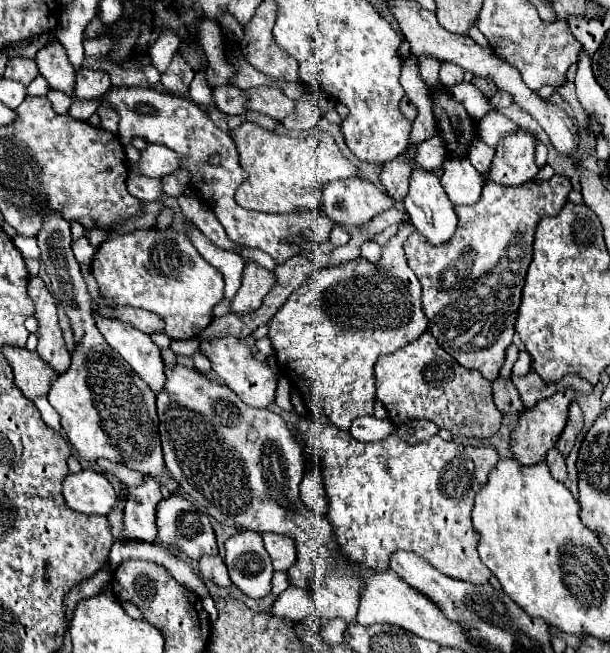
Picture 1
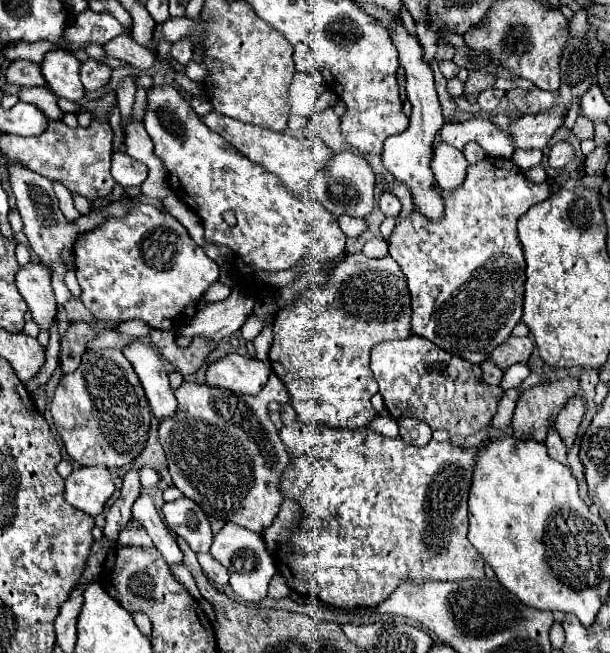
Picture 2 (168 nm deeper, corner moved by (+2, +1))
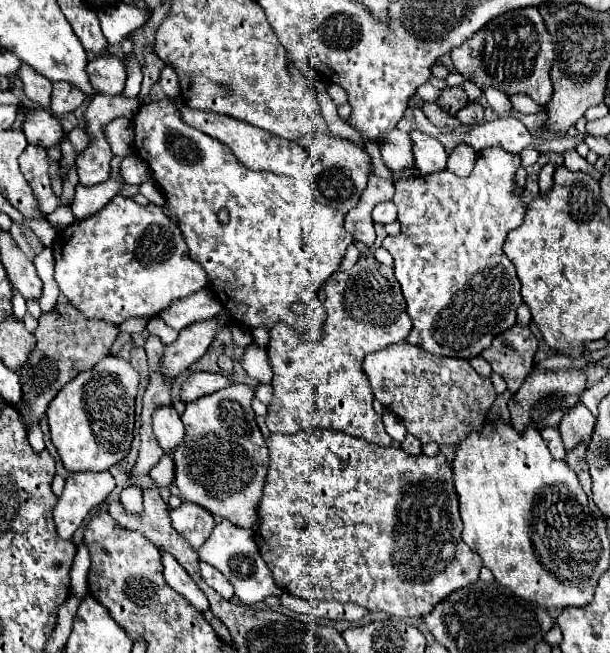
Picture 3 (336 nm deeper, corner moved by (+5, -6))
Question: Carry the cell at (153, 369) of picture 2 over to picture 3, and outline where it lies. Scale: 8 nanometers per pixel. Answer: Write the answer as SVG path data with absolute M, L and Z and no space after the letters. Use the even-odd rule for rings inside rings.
M161 407L153 413L153 433L165 453L173 453L173 449L183 443L185 427L173 407Z

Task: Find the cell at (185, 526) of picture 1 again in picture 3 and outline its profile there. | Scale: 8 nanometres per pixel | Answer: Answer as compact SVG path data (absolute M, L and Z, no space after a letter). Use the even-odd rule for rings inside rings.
M183 503L181 507L171 509L171 521L173 527L191 543L193 549L199 549L215 527L213 515L193 503Z

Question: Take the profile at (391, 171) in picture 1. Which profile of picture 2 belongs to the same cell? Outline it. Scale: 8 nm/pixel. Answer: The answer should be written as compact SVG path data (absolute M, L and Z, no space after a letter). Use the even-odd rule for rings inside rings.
M380 196L378 206L386 216L398 216L400 214L400 200L396 196Z

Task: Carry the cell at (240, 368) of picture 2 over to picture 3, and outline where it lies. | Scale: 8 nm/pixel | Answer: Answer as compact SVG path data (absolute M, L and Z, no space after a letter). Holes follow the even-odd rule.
M195 371L189 375L189 379L181 385L181 401L191 403L197 397L215 393L229 385L229 379L219 373L207 373L207 371Z

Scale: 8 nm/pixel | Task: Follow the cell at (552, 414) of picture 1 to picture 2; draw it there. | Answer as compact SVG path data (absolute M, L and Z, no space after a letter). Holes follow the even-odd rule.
M566 376L558 382L544 382L538 384L530 390L526 390L524 394L520 394L520 398L516 400L516 410L514 410L514 418L512 418L512 430L514 430L514 438L516 440L536 440L536 442L544 442L548 430L552 428L556 416L560 414L560 410L564 408L564 404L578 394L578 380L572 376Z

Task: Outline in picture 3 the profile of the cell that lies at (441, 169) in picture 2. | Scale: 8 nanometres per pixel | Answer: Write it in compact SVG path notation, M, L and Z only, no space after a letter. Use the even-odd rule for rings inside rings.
M411 131L409 139L413 143L415 167L421 171L421 175L431 175L445 169L447 153L435 137L429 137L421 131Z

